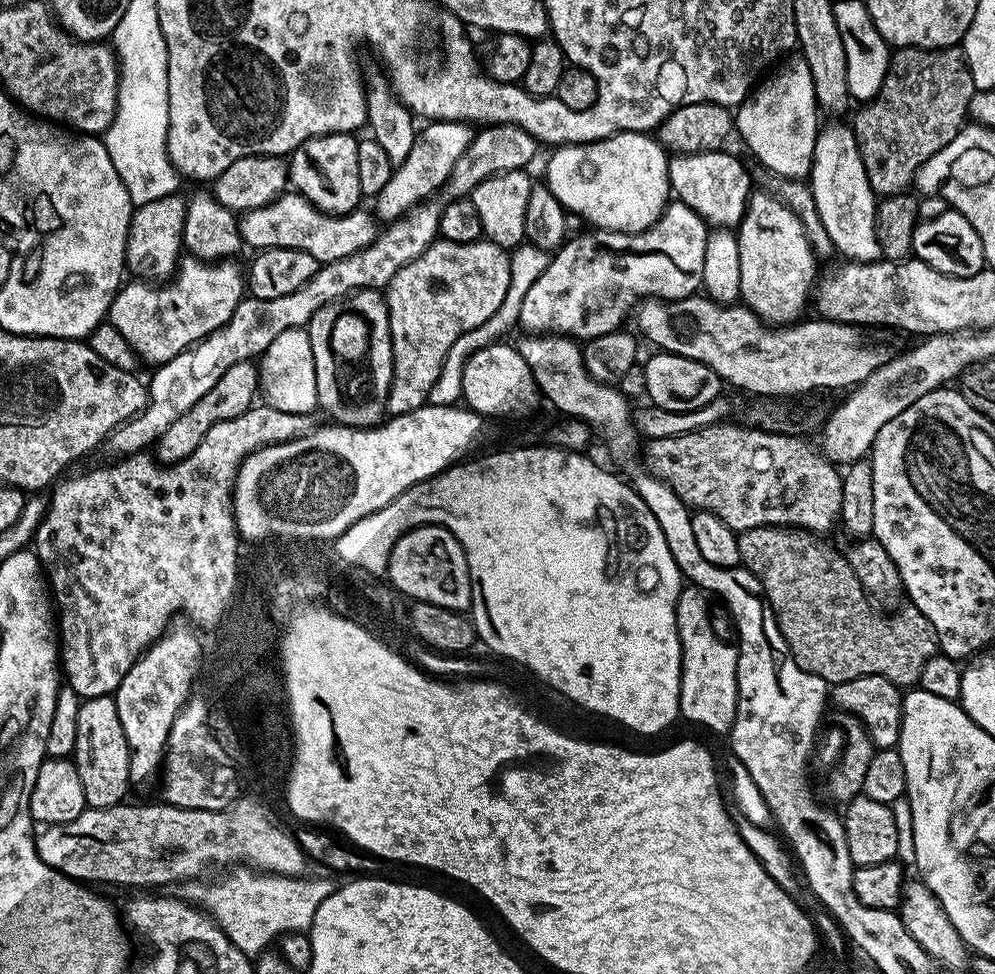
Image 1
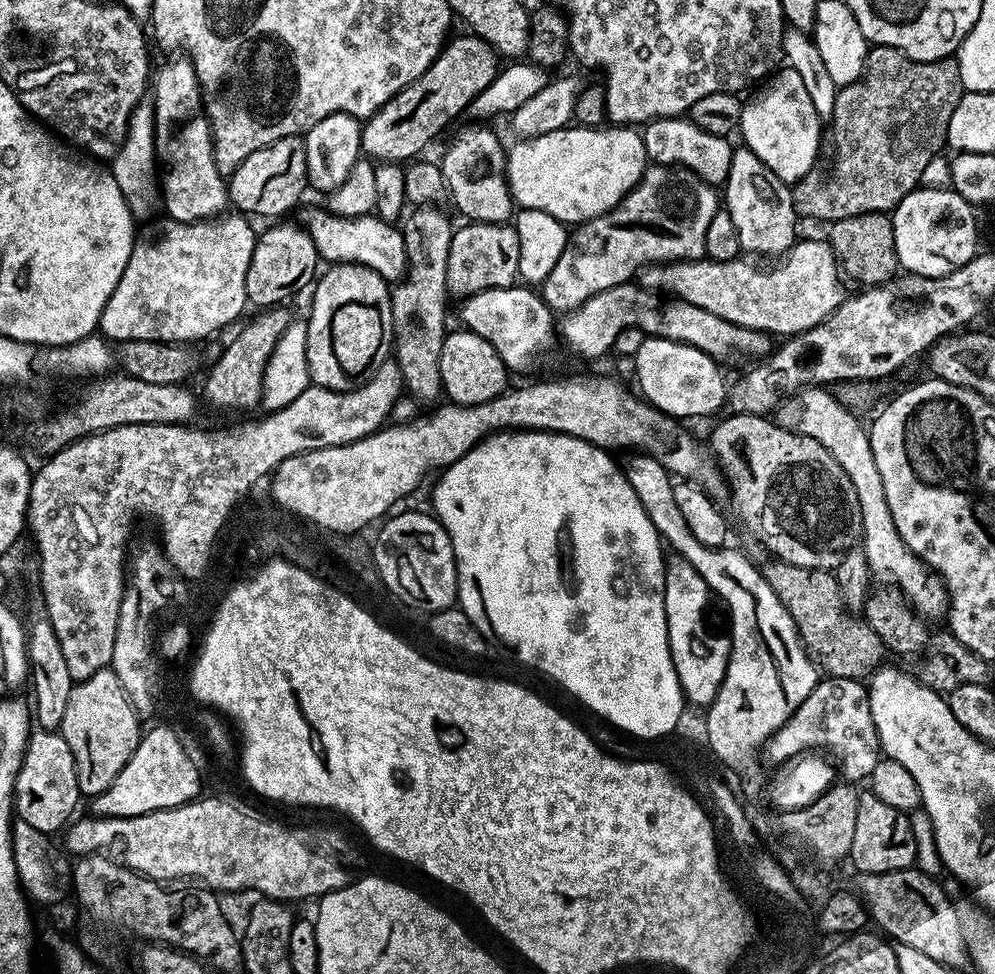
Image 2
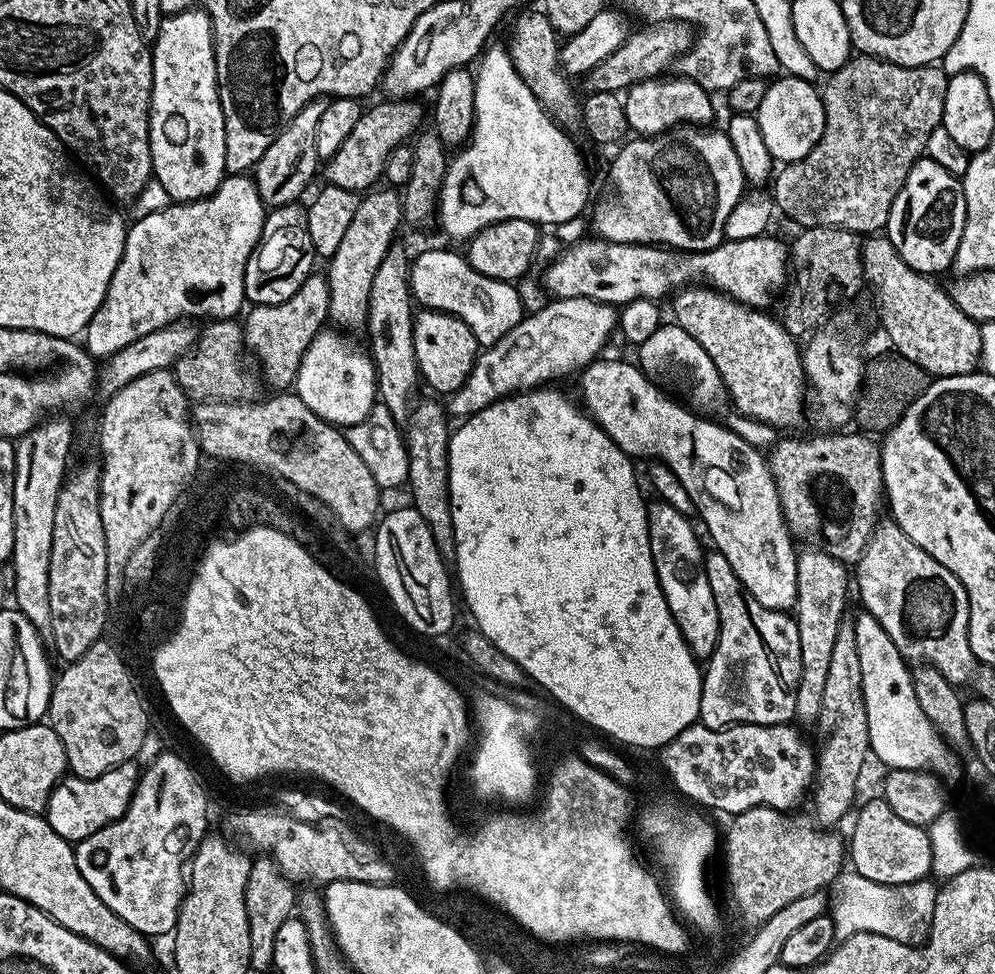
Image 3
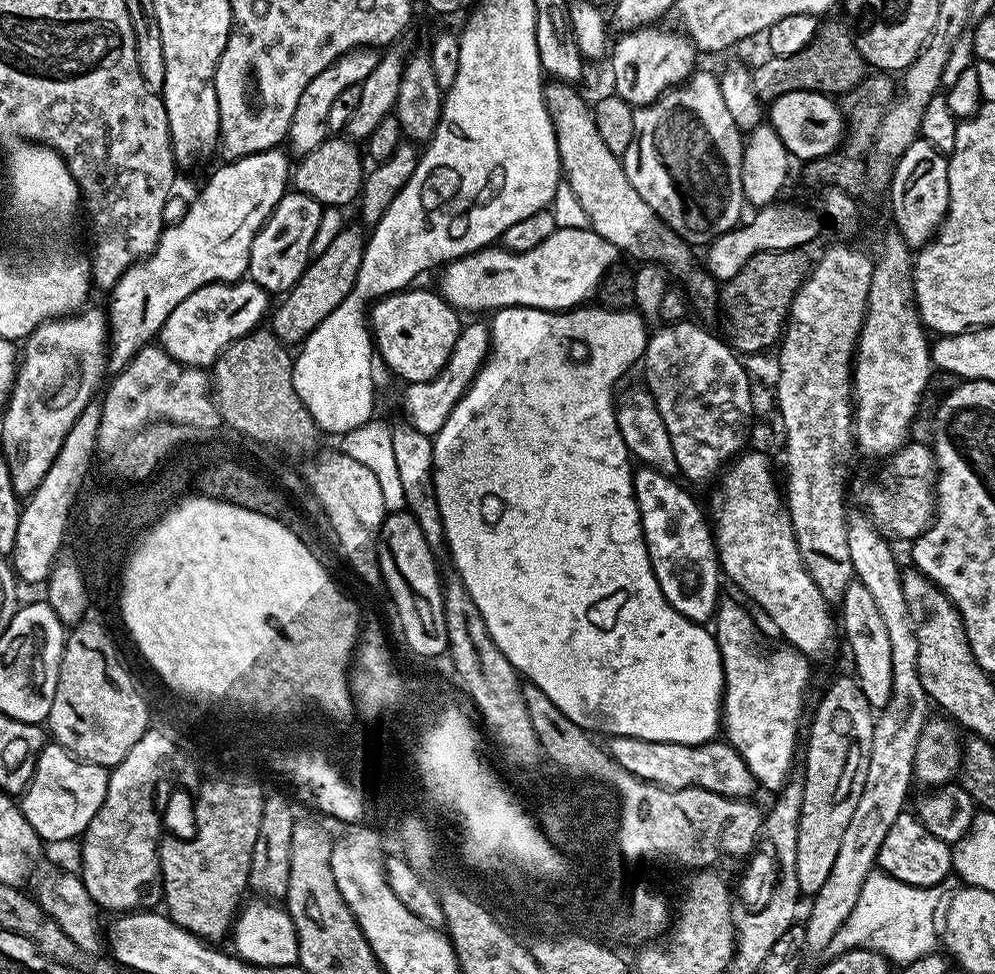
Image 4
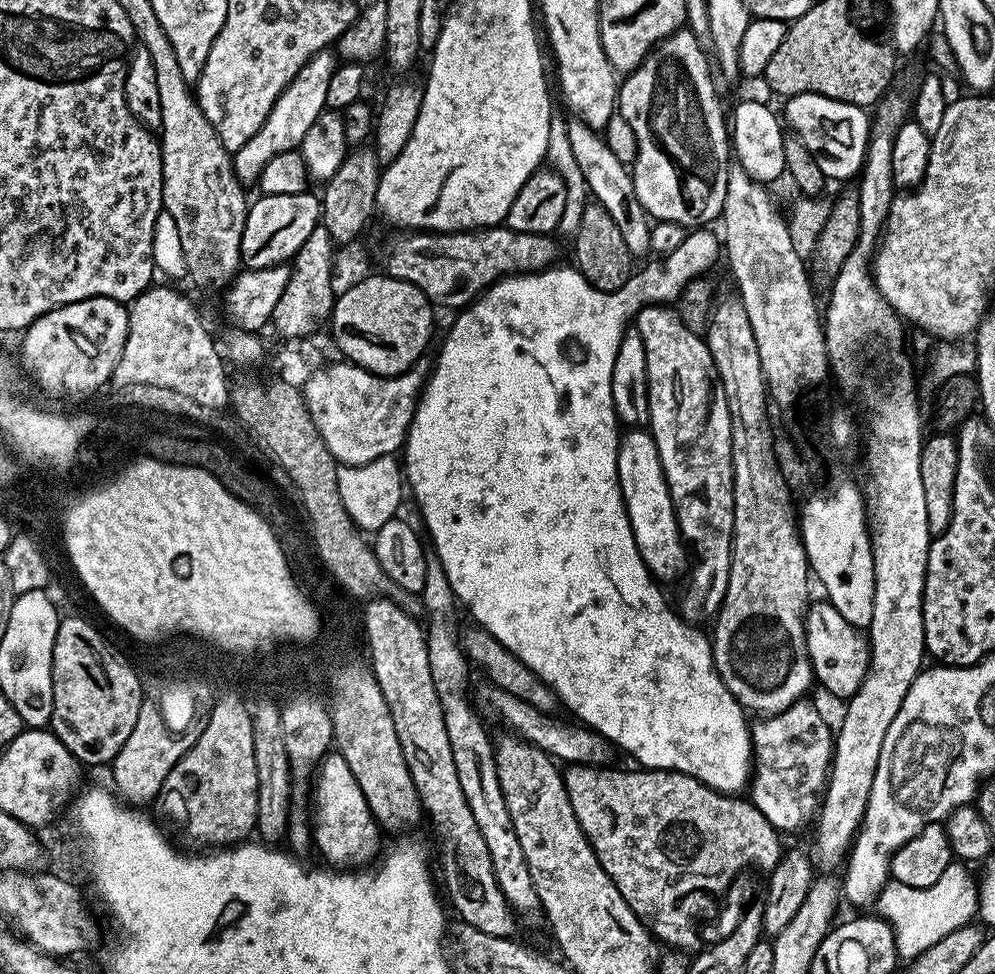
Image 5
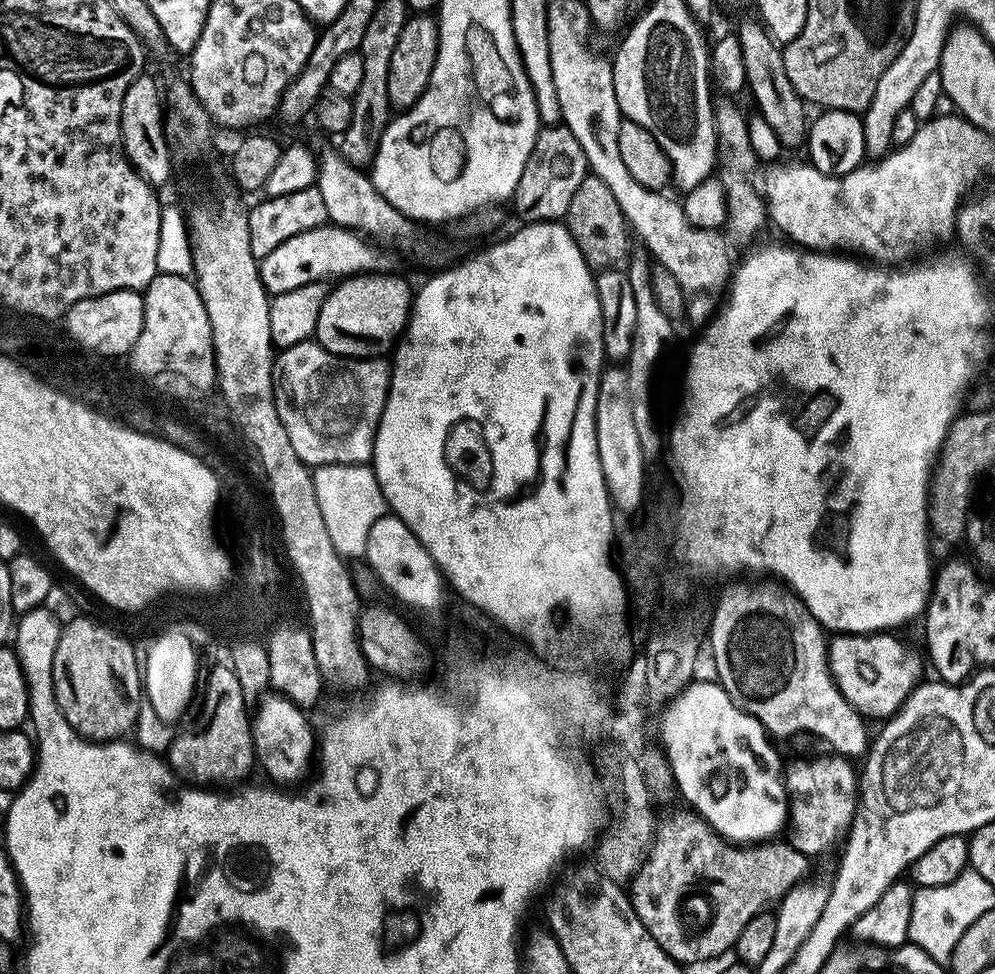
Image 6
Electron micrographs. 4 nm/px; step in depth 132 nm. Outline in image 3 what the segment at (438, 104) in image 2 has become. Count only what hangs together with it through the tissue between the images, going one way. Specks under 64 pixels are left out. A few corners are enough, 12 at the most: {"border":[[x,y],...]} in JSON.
{"border":[[415,99],[361,111],[323,165],[324,180],[357,194],[384,175],[426,112]]}

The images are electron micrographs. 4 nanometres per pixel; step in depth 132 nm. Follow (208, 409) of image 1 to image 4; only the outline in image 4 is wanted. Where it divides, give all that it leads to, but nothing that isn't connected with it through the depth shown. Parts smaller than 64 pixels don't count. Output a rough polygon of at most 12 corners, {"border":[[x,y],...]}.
{"border":[[346,226],[271,313],[299,345],[344,301],[365,237]]}

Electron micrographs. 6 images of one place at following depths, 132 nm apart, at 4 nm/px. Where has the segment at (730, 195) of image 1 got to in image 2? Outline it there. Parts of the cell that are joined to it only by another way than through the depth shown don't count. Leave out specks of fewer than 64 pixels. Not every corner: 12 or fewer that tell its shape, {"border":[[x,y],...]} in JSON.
{"border":[[690,118],[643,125],[652,164],[691,168],[713,186],[730,174],[733,141]]}

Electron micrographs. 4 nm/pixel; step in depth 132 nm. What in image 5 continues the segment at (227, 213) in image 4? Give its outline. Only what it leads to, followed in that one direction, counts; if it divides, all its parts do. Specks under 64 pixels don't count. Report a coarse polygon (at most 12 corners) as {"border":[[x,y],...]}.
{"border":[[325,50],[274,102],[235,152],[234,171],[257,183],[270,158],[299,149],[326,108],[337,57]]}

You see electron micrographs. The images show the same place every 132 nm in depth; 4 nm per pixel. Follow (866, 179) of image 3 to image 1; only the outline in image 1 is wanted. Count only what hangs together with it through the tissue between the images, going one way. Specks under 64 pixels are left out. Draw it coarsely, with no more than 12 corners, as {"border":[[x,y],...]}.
{"border":[[959,47],[897,48],[850,120],[877,197],[966,124]]}

